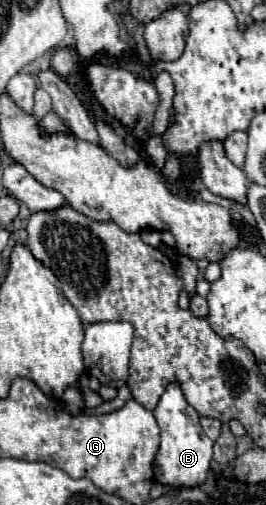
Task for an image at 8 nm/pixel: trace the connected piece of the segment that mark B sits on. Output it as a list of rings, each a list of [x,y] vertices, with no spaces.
[[[170,382],[152,410],[158,426],[160,426],[160,446],[154,460],[154,476],[160,484],[168,484],[174,488],[180,486],[198,486],[206,480],[212,460],[212,440],[202,432],[200,414],[186,402],[182,388],[178,382]]]

